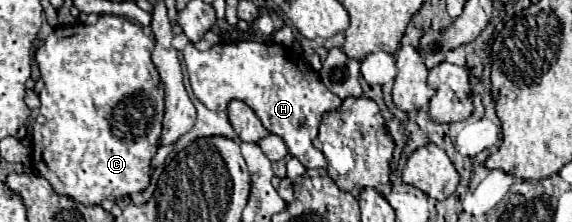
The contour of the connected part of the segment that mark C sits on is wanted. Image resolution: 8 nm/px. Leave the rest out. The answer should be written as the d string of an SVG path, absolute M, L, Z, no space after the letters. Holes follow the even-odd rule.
M100 16L96 24L92 26L86 26L86 24L72 24L68 28L54 28L52 34L46 38L46 42L36 50L36 62L40 66L40 74L42 74L42 80L44 80L44 90L40 92L40 108L32 110L30 114L30 128L32 128L32 166L34 166L34 172L38 172L38 176L42 176L44 180L50 182L50 186L54 188L54 192L58 196L68 196L72 200L78 200L80 204L86 204L86 206L94 206L94 204L102 204L104 200L120 200L120 198L126 198L126 196L132 196L132 194L138 194L142 190L148 188L150 184L150 176L152 176L152 158L156 156L156 150L158 150L158 140L162 138L162 116L164 116L164 98L162 98L162 90L160 90L160 80L158 80L158 74L156 74L156 68L150 60L150 52L154 48L154 38L152 36L146 36L142 26L138 26L136 22L130 22L128 18L122 18L122 16ZM140 100L150 100L146 104L150 104L150 108L140 108L136 106L136 102Z

